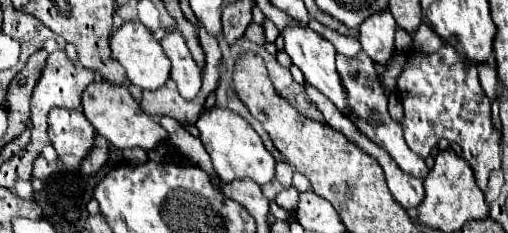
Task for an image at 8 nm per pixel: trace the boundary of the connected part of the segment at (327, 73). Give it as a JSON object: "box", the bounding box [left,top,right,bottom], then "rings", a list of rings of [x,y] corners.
{"box":[282,27,354,123],"rings":[[[288,27],[288,29],[282,31],[282,37],[284,37],[284,43],[286,43],[284,51],[290,55],[292,63],[304,73],[304,79],[312,87],[316,87],[322,95],[326,95],[338,107],[338,111],[354,123],[354,117],[350,115],[350,105],[348,105],[348,99],[346,99],[346,89],[342,87],[340,75],[338,75],[336,65],[334,65],[336,51],[334,51],[332,43],[326,43],[326,39],[322,39],[316,31],[310,31],[310,27]]]}

